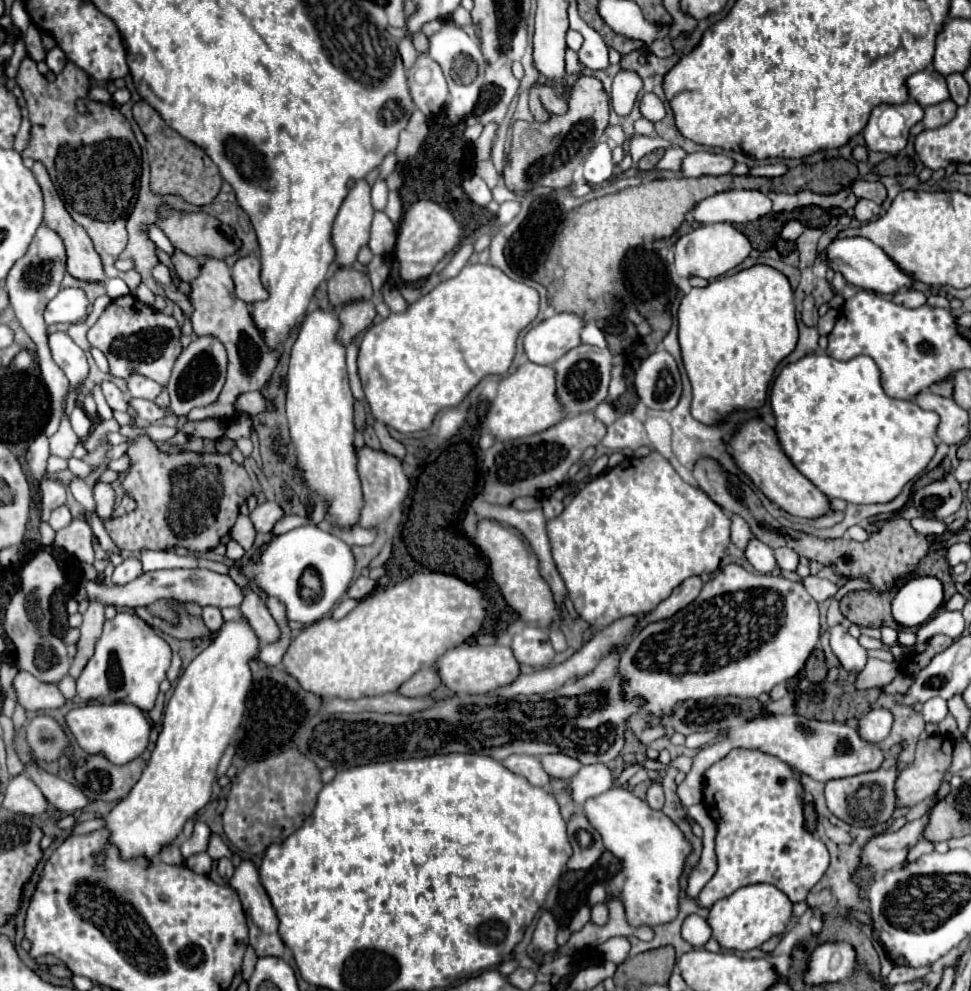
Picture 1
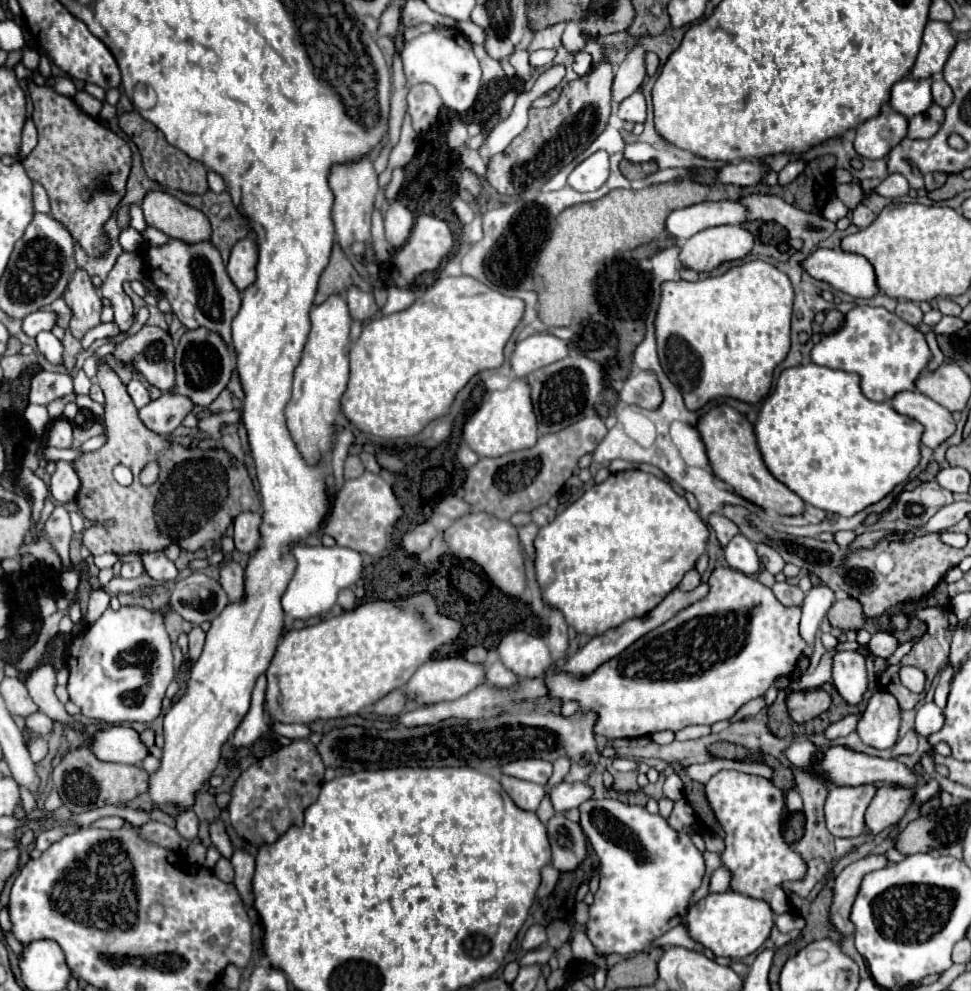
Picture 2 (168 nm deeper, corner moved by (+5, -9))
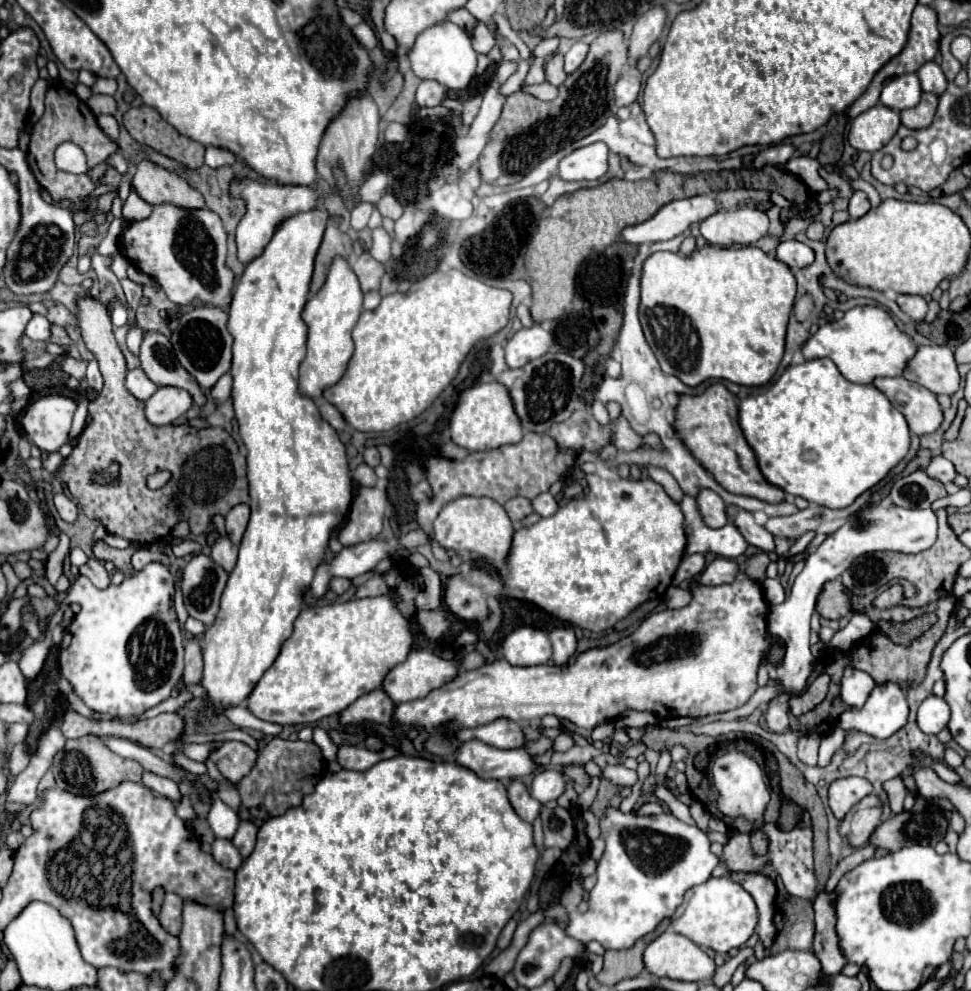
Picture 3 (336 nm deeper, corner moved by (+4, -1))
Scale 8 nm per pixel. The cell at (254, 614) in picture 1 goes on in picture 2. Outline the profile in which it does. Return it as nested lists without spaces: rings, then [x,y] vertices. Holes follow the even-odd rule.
[[[228,559],[220,565],[220,585],[228,593],[230,601],[240,601],[244,595],[244,569],[238,561]]]

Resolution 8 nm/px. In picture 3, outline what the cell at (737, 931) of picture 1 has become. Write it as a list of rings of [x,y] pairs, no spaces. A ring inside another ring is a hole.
[[[711,877],[703,885],[691,887],[673,915],[673,929],[701,947],[727,953],[733,947],[743,947],[745,941],[755,933],[759,911],[755,899],[729,877]]]

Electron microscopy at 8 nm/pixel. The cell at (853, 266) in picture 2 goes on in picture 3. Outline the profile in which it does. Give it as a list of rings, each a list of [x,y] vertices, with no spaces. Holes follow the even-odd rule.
[[[783,241],[779,247],[777,247],[777,255],[775,255],[779,261],[787,263],[791,269],[801,269],[801,267],[807,267],[809,263],[813,263],[815,255],[813,255],[813,249],[807,247],[805,243],[799,243],[799,241]]]

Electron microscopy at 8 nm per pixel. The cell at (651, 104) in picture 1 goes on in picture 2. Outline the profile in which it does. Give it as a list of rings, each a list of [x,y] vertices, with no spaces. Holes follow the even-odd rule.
[[[636,91],[630,97],[626,97],[624,101],[620,101],[616,115],[620,119],[624,119],[624,121],[644,123],[646,121],[646,101],[644,101],[644,95],[640,91]]]

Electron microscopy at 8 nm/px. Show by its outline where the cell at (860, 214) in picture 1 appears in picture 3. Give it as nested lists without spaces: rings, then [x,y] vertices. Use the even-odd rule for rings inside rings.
[[[855,191],[853,197],[851,197],[851,201],[849,201],[849,213],[851,213],[851,217],[853,217],[853,219],[859,219],[859,217],[863,217],[869,209],[871,209],[871,205],[869,205],[867,195],[865,195],[863,191]]]

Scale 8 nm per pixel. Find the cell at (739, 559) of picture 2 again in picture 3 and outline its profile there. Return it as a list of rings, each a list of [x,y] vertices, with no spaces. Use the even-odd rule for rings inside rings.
[[[683,495],[681,509],[685,513],[685,531],[687,531],[685,555],[705,553],[705,551],[713,551],[713,553],[727,557],[727,559],[735,559],[735,557],[743,555],[747,551],[749,543],[737,531],[737,527],[733,527],[733,523],[727,523],[721,529],[705,527],[703,517],[697,511],[695,503],[697,503],[695,497]]]

